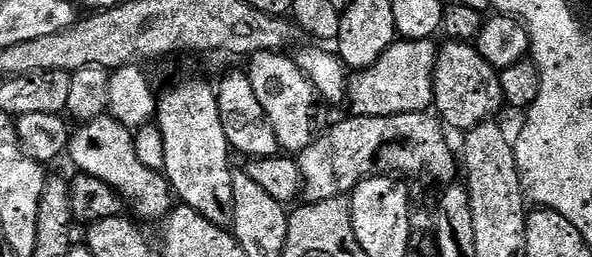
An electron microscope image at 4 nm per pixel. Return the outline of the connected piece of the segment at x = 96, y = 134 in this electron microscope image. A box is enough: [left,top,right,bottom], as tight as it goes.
[67,115,174,222]

